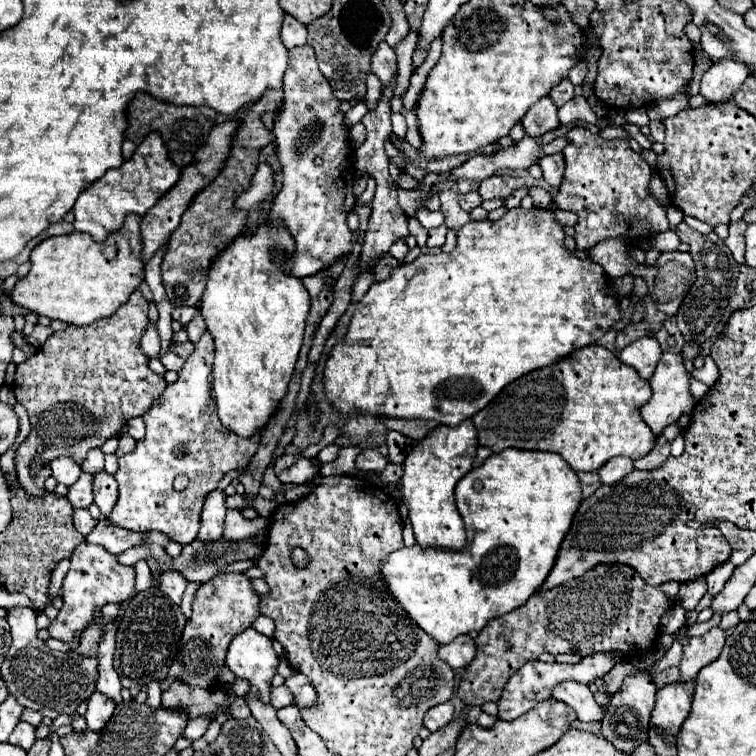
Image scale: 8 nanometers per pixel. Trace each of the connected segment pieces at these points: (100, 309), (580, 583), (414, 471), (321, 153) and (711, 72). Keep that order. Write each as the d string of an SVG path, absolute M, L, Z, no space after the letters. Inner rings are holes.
M129 214L125 224L117 232L111 232L105 242L93 242L89 234L79 232L45 238L31 252L29 274L19 278L11 292L13 304L37 316L57 318L75 326L109 318L143 280L139 220L137 214Z
M601 564L585 572L583 576L565 582L547 592L535 592L523 606L507 612L501 618L493 618L475 638L477 654L473 662L465 668L461 682L459 682L459 698L471 706L481 706L489 700L497 702L505 682L511 674L515 674L525 662L537 660L543 652L549 654L579 654L591 656L599 652L615 652L619 658L631 662L641 658L643 654L651 652L655 642L661 636L661 616L671 610L677 602L677 586L673 590L665 590L663 586L649 586L643 578L633 572L629 566L623 564Z
M471 420L459 426L439 426L425 440L409 452L403 462L403 502L409 508L409 520L413 524L415 540L423 548L447 548L461 550L467 542L463 518L455 506L455 484L473 468L473 458L477 452L477 430Z
M307 44L307 46L301 46L301 48L293 48L289 50L289 68L285 72L285 78L283 78L283 90L285 90L285 100L283 100L283 106L275 118L275 138L277 138L277 158L281 162L281 170L283 170L283 188L279 190L279 194L275 196L273 200L273 212L271 212L271 218L281 218L285 222L285 226L291 230L291 234L295 236L295 258L285 266L289 274L297 276L297 278L305 278L305 276L311 276L323 268L327 268L329 264L333 264L339 256L343 254L349 254L351 252L351 230L347 226L347 214L355 208L355 194L353 194L353 180L355 180L355 166L351 164L353 160L353 150L351 150L351 140L349 140L349 128L345 124L345 114L339 110L341 106L341 100L335 96L335 92L331 90L329 86L329 80L321 74L319 66L317 66L317 56L315 56L315 50ZM315 158L321 158L323 162L321 164L315 164Z
M719 60L715 62L701 78L701 96L707 102L723 104L733 98L733 94L743 86L749 76L749 68L735 60Z

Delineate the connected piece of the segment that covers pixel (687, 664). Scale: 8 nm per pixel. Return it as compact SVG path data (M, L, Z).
M715 626L709 632L705 632L703 636L695 636L695 638L685 638L683 640L683 660L679 664L679 672L681 672L681 682L689 682L695 680L697 672L711 664L723 650L725 644L725 632Z

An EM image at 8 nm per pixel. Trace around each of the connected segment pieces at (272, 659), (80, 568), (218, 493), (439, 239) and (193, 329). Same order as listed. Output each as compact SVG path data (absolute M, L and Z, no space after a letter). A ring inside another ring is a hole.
M247 628L233 638L225 662L237 678L245 678L259 690L259 700L263 704L271 704L269 688L279 664L279 658L271 646L271 638L263 636L255 628Z
M93 544L77 546L73 550L73 558L69 558L69 560L71 560L71 568L63 580L63 586L61 586L63 608L59 610L57 618L51 622L47 632L51 638L61 640L75 650L75 648L79 648L81 632L89 624L93 624L95 612L99 608L103 608L105 604L111 604L111 602L113 604L125 602L133 596L133 592L135 592L135 568L119 564L117 556L113 556L111 552L107 552L101 546L93 546Z
M213 490L205 498L203 512L201 512L201 524L199 524L199 532L197 532L199 542L211 544L211 542L221 540L223 520L225 520L225 512L227 512L223 500L225 500L223 490Z
M441 224L433 230L429 230L429 238L427 238L427 246L433 248L433 246L443 246L445 242L445 234L447 234L447 224Z
M200 302L197 304L197 308L199 312L197 312L193 320L191 320L189 324L186 326L189 341L194 343L198 342L201 336L203 335L203 333L206 331L206 324L201 314Z

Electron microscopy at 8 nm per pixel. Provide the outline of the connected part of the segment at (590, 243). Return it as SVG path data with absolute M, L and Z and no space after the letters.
M571 128L567 138L569 144L563 150L565 174L553 204L577 214L577 224L573 228L579 250L591 250L595 244L609 238L629 242L631 232L637 242L639 238L651 238L669 228L665 208L649 194L653 170L625 140L603 140L587 128Z

